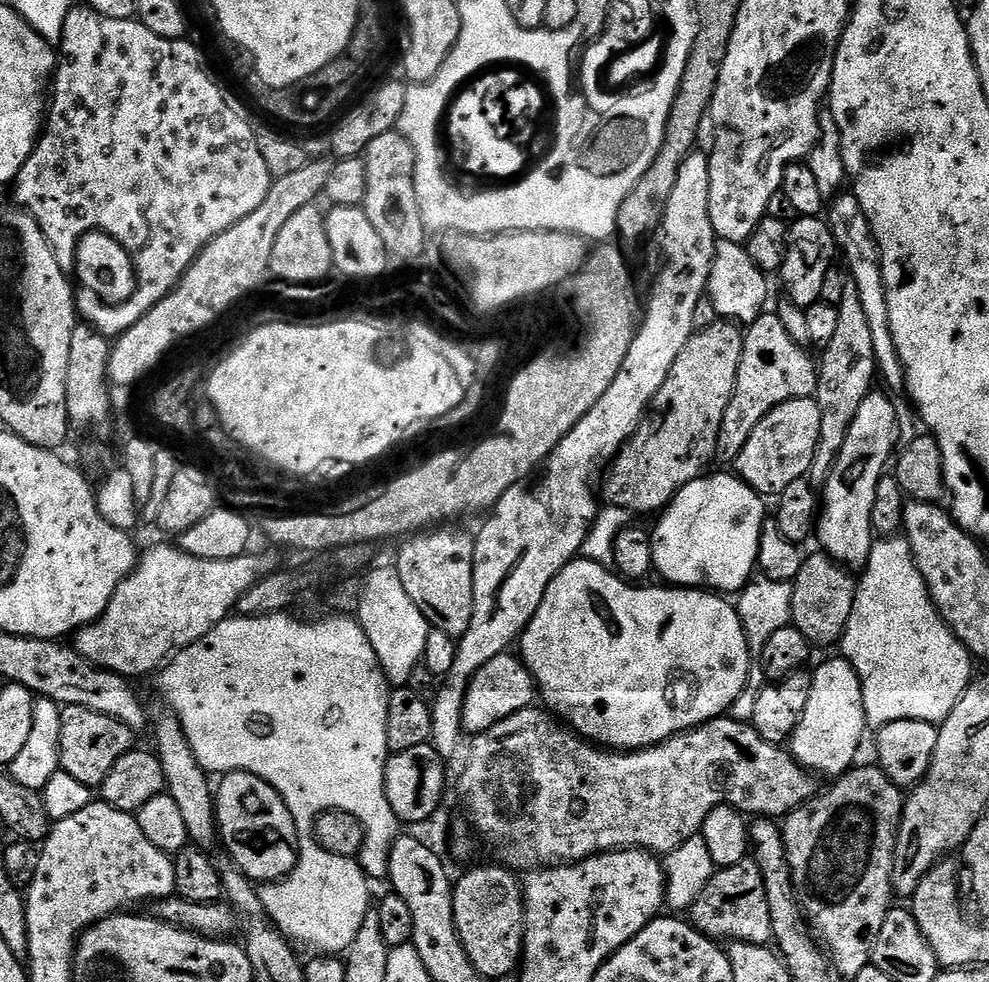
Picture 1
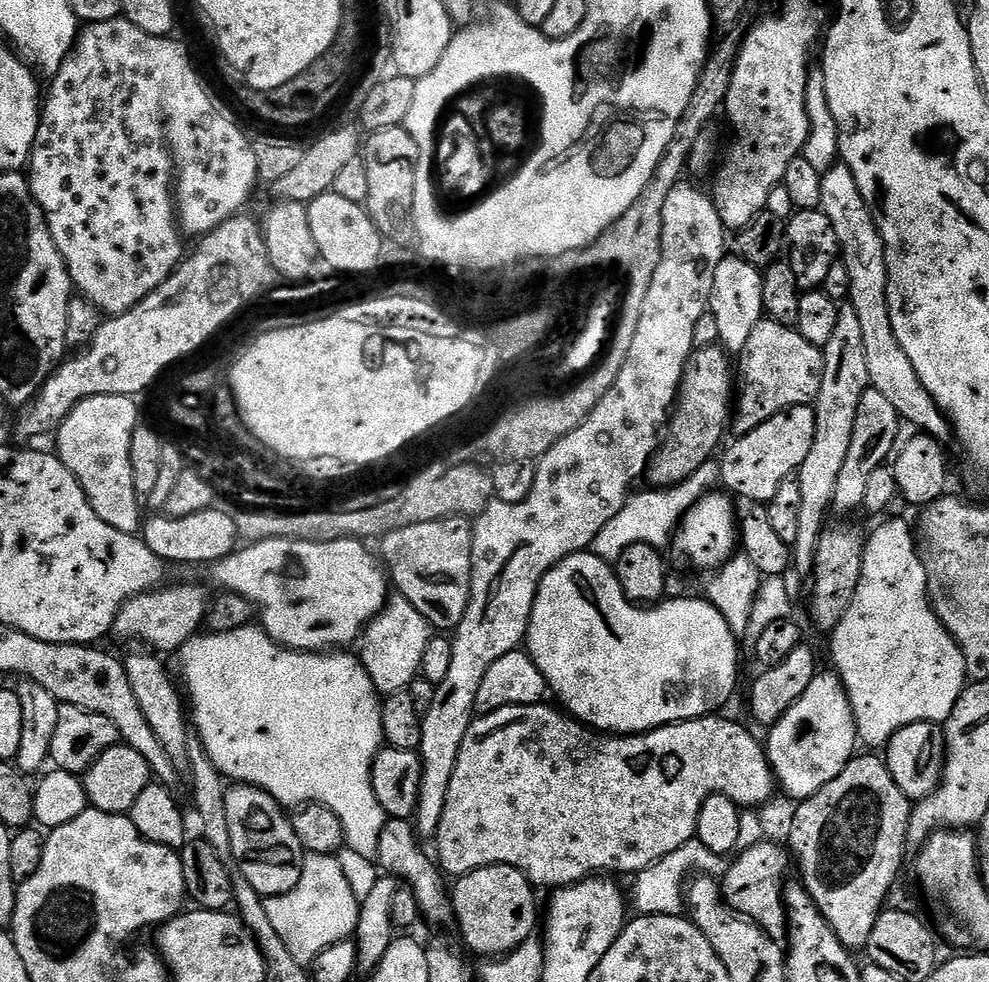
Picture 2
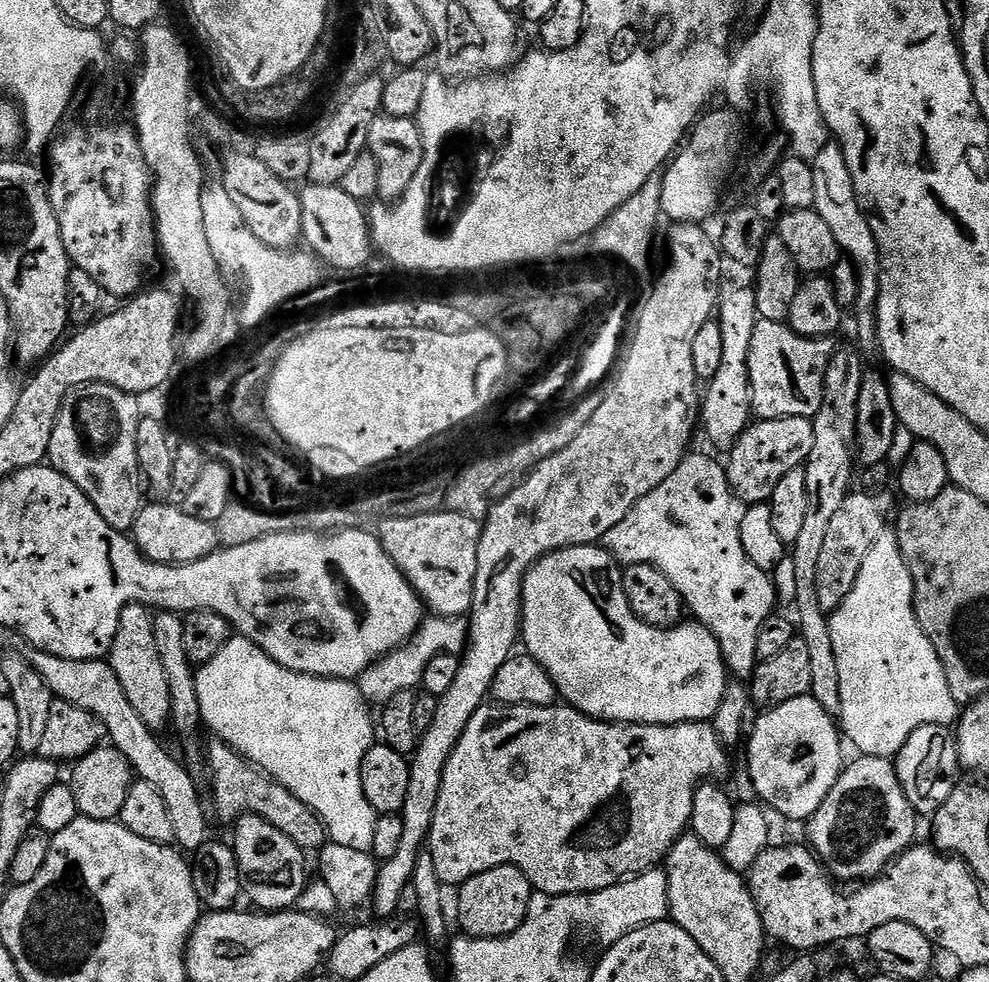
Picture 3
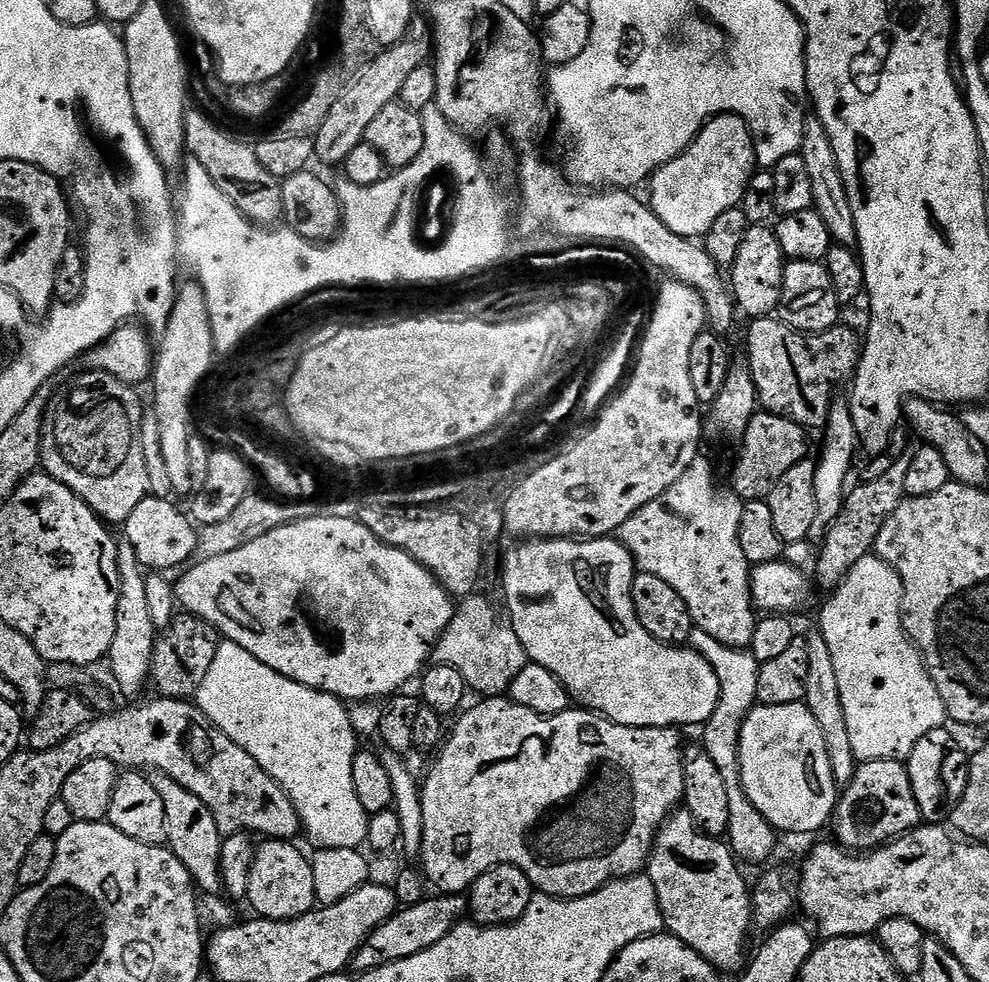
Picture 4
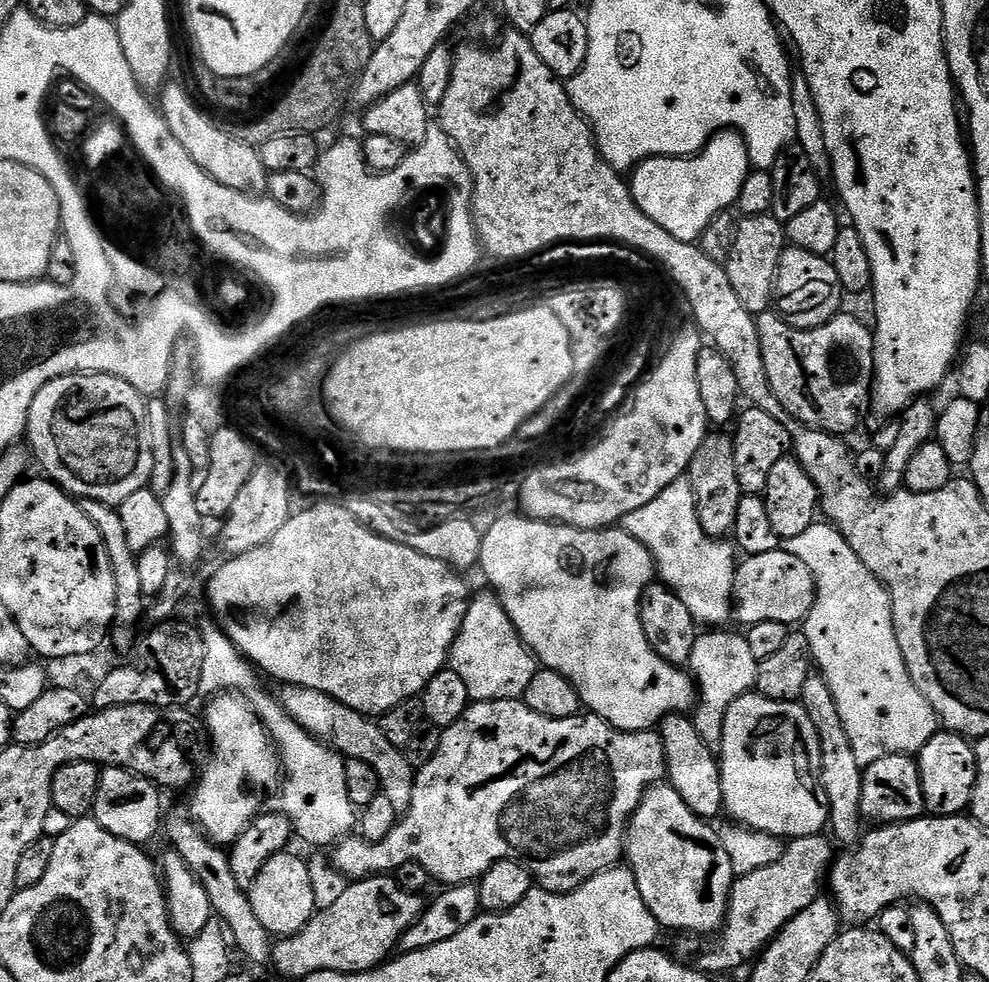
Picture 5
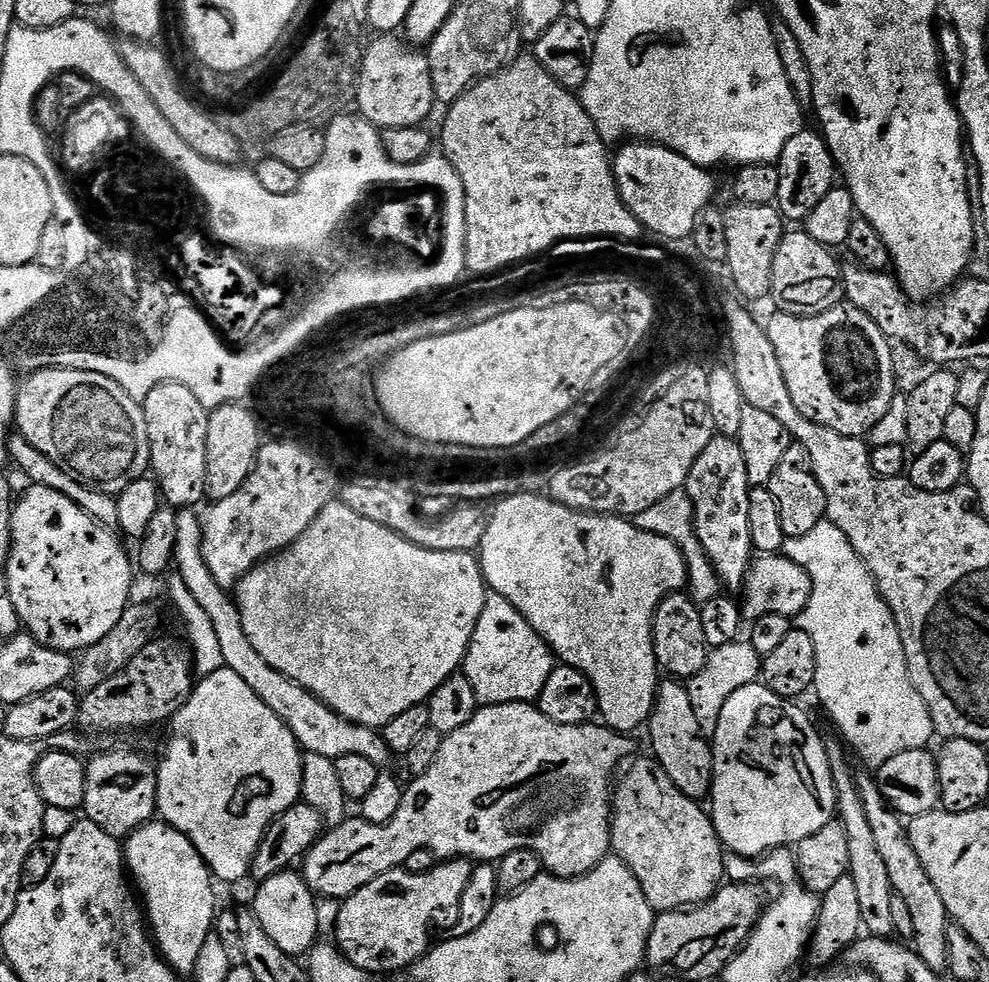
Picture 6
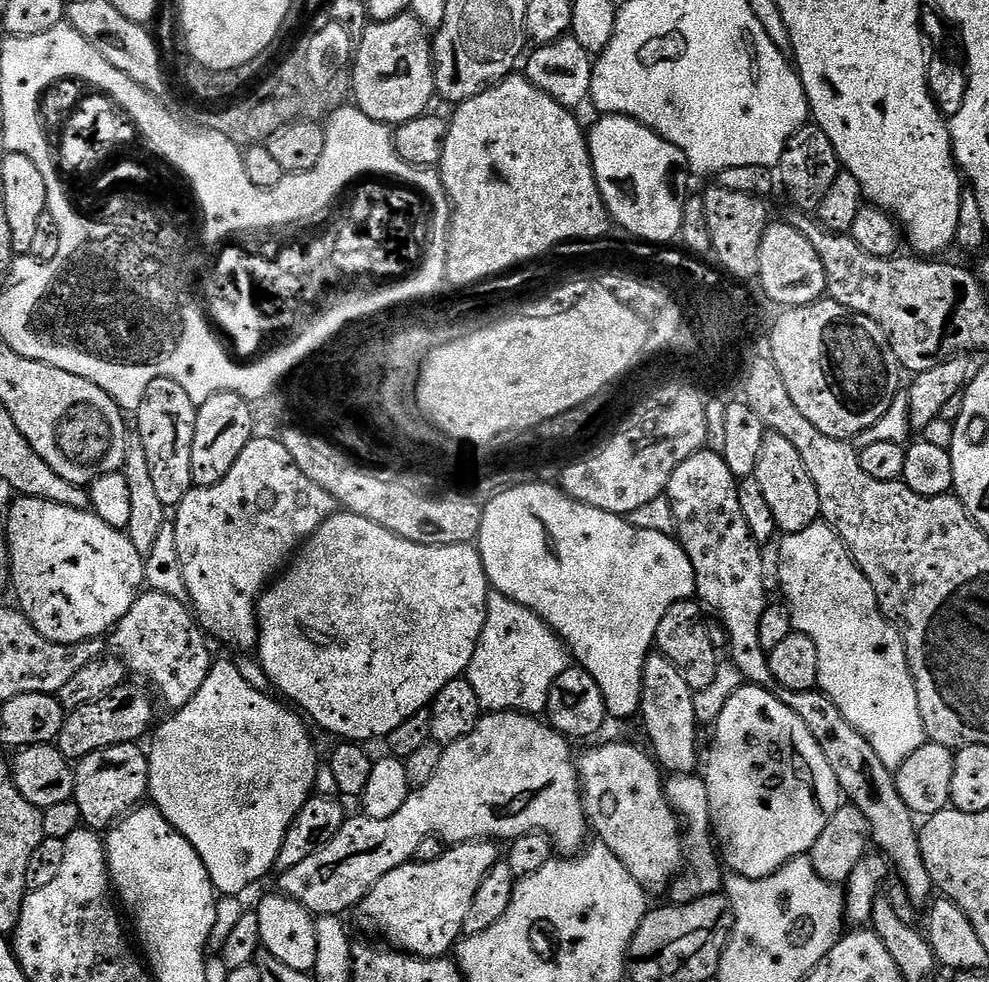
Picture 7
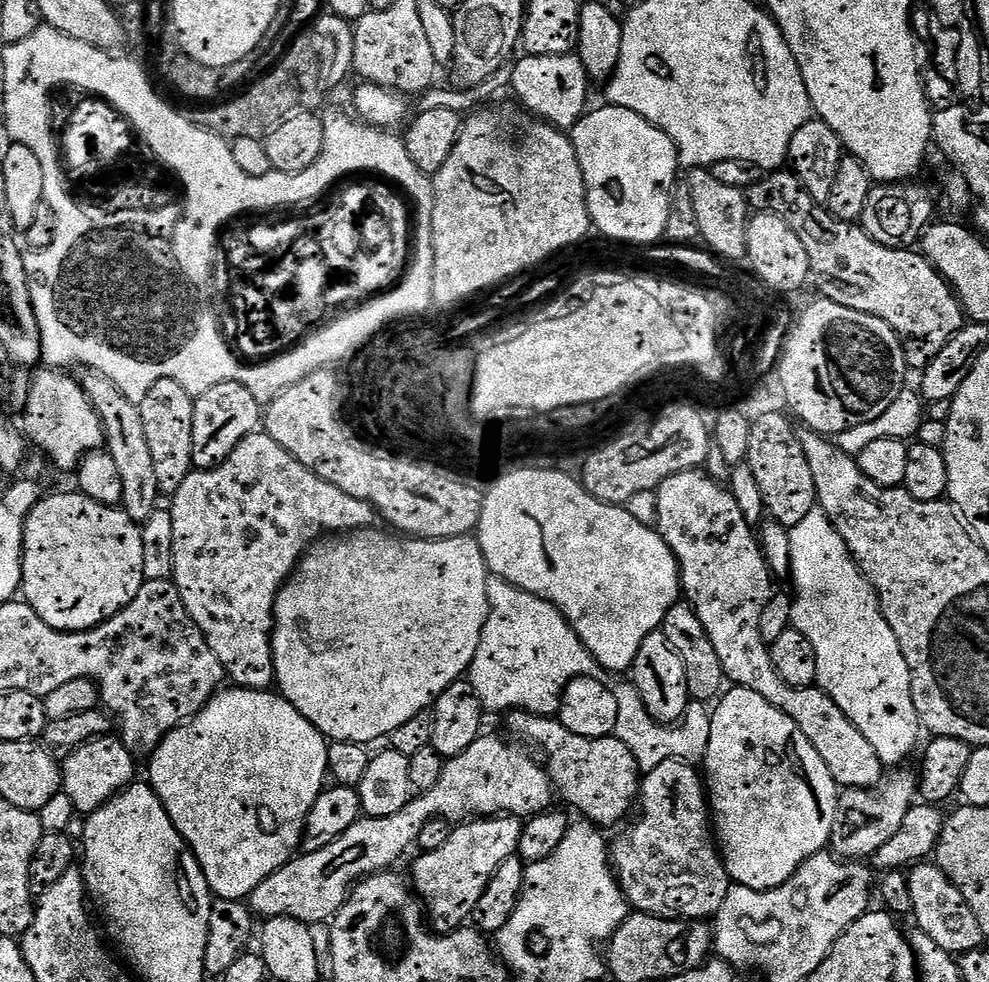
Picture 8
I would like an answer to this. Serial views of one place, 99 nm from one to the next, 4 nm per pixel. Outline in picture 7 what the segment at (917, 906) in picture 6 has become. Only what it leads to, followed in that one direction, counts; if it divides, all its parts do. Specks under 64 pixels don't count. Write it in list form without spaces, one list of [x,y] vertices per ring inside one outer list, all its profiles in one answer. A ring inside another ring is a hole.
[[[780,688],[778,695],[782,703],[790,706],[790,710],[794,710],[794,714],[798,714],[802,722],[806,722],[806,730],[814,734],[814,742],[822,746],[822,754],[826,754],[826,762],[830,762],[830,770],[834,770],[834,778],[838,782],[843,799],[866,818],[871,843],[888,859],[889,865],[894,869],[895,879],[906,890],[906,894],[910,894],[910,902],[917,906],[927,905],[934,896],[934,881],[930,878],[930,870],[926,870],[926,862],[922,858],[917,817],[908,809],[906,802],[902,802],[902,794],[898,794],[893,769],[883,764],[882,758],[874,754],[874,746],[870,746],[870,742],[866,742],[866,738],[858,734],[858,730],[854,730],[854,726],[850,726],[846,718],[842,718],[842,710],[838,710],[838,706],[834,706],[834,702],[830,702],[830,698],[823,692],[791,692]]]

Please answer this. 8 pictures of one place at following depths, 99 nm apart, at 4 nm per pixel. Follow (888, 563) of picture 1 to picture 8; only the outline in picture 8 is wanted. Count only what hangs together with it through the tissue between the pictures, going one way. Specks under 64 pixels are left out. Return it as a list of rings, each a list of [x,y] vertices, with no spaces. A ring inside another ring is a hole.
[[[817,506],[790,529],[790,562],[792,571],[790,581],[796,587],[792,602],[792,627],[797,628],[814,645],[818,654],[818,678],[816,684],[834,701],[862,730],[862,734],[874,746],[878,758],[886,766],[900,766],[916,748],[916,739],[922,736],[920,719],[914,710],[912,697],[912,671],[906,666],[902,646],[890,630],[890,622],[880,609],[880,598],[867,576],[861,572],[856,559],[850,554],[842,534],[830,522],[827,514]]]

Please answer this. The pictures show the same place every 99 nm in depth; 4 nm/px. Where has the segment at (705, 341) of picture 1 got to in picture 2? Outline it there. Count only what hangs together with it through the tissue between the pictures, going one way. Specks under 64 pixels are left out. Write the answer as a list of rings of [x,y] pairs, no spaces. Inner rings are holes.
[[[720,346],[693,351],[666,435],[648,466],[646,480],[649,480],[649,485],[670,488],[690,478],[698,466],[709,463],[717,455],[720,439],[730,428],[730,405],[734,400],[734,364],[728,360],[732,361],[729,353]]]

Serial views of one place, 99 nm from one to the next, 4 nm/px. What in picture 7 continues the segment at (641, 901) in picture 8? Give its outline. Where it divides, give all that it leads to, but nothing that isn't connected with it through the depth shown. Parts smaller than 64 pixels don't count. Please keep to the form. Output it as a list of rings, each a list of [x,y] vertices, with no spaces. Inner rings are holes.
[[[672,774],[664,781],[664,793],[668,805],[676,811],[682,825],[684,842],[684,865],[670,885],[671,903],[689,904],[703,896],[714,896],[721,891],[725,869],[714,847],[712,819],[710,818],[710,794],[706,794],[706,782],[700,774]]]

